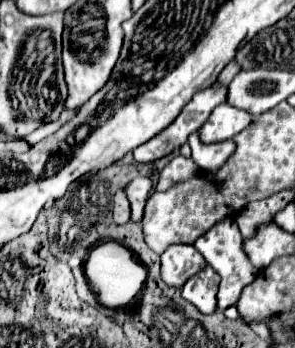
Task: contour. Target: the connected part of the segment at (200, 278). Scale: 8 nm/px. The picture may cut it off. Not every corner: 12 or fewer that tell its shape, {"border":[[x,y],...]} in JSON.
{"border":[[205,267],[183,285],[183,299],[217,309],[217,273]]}

